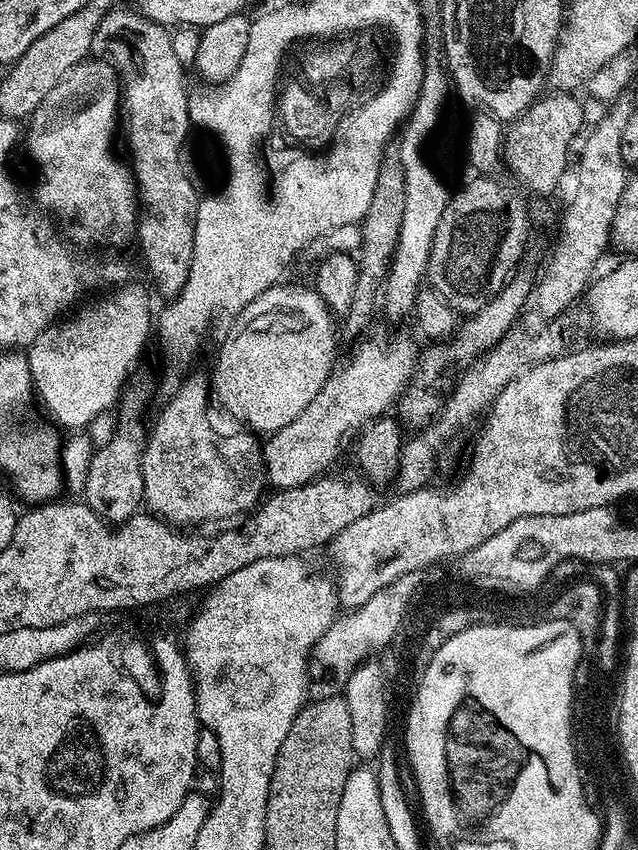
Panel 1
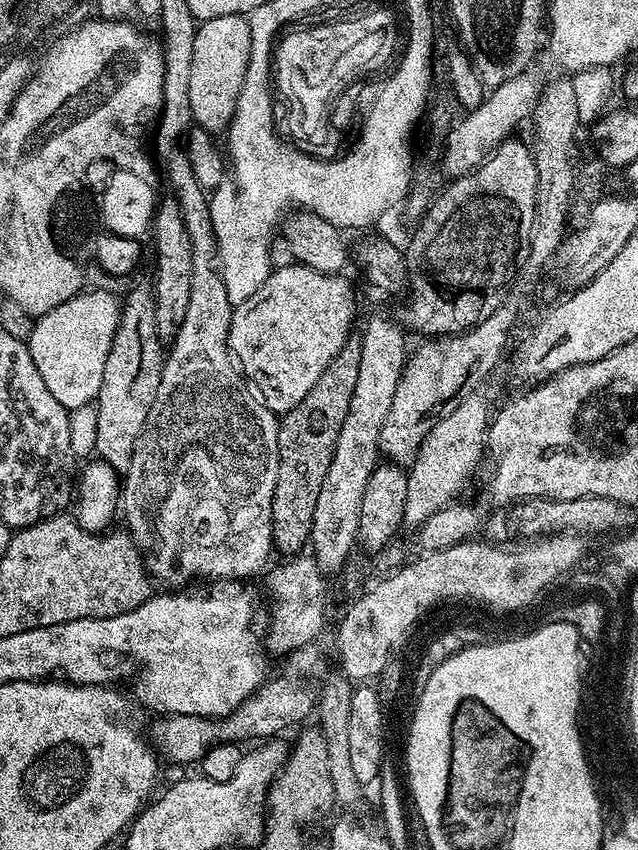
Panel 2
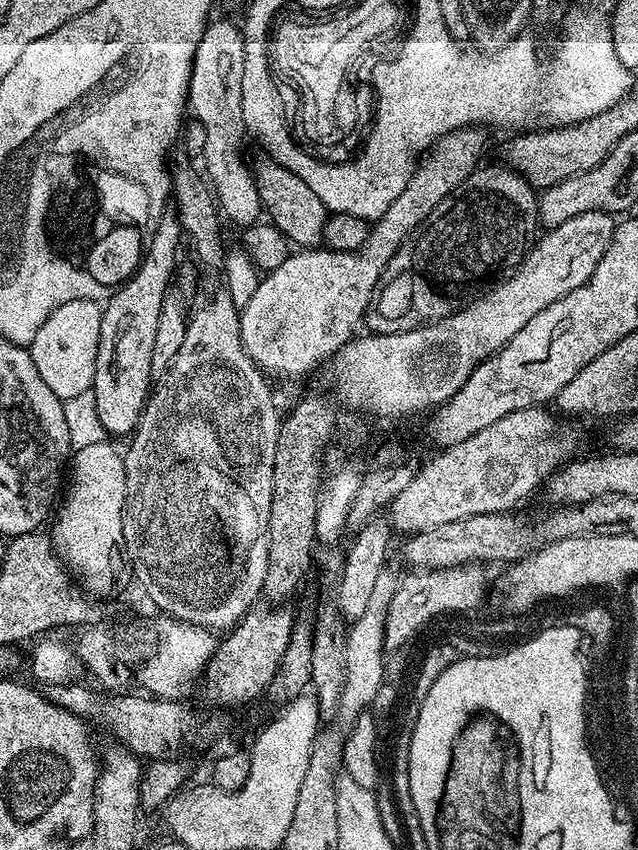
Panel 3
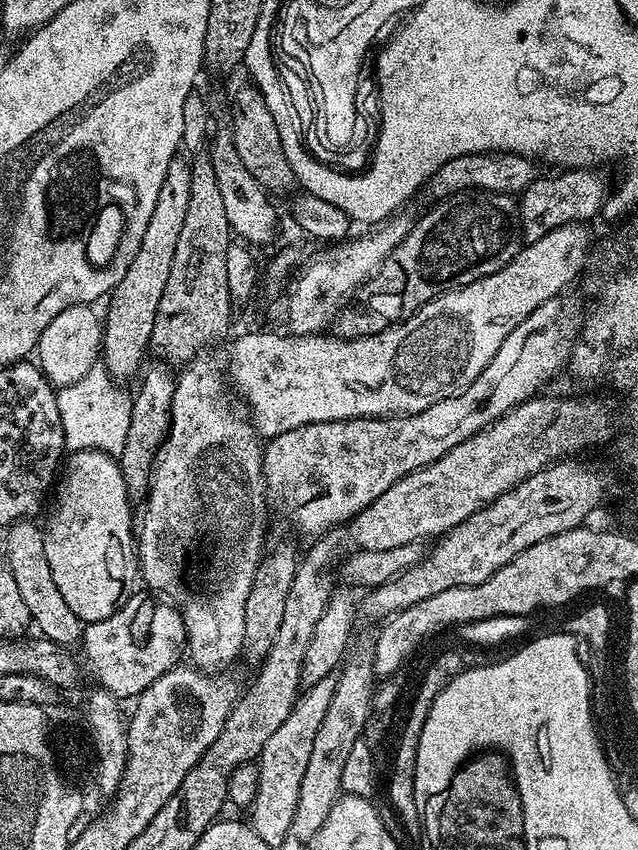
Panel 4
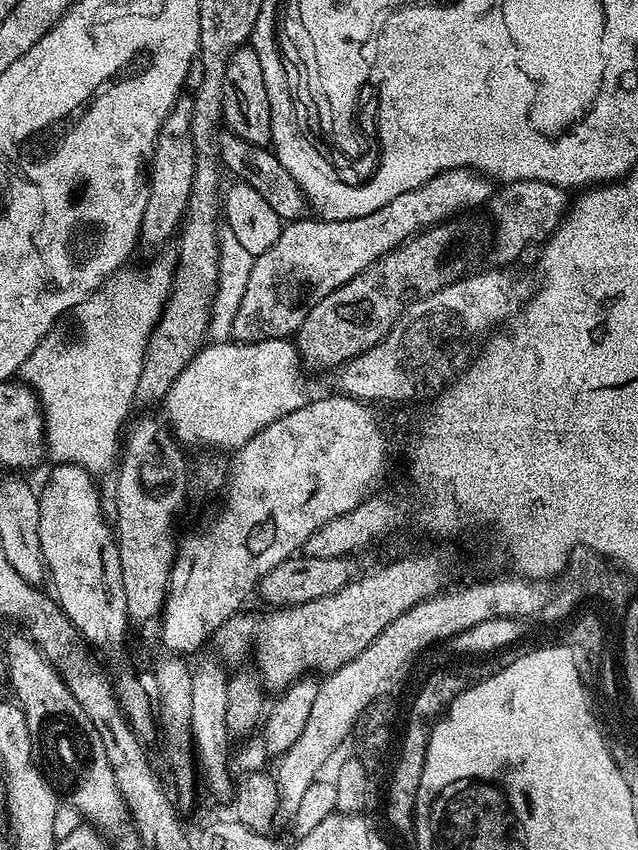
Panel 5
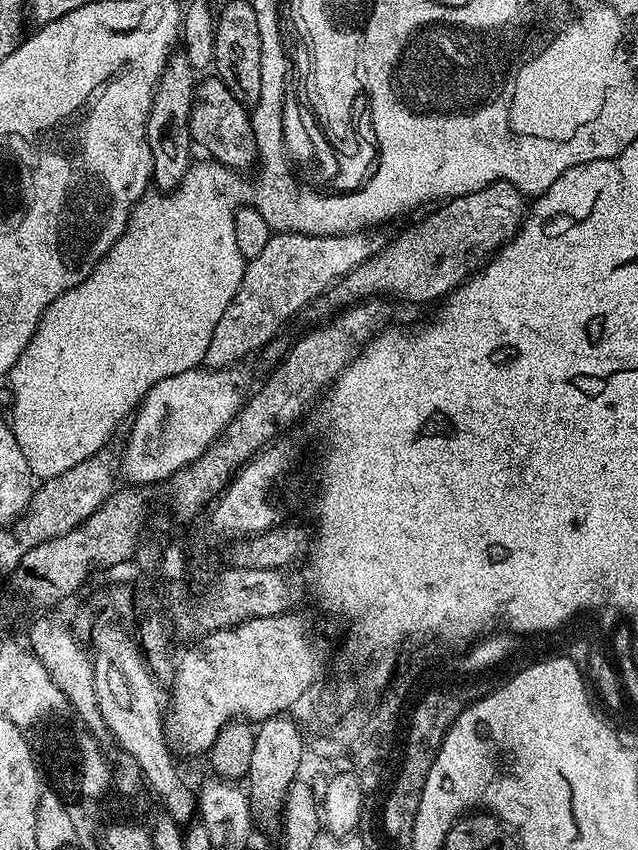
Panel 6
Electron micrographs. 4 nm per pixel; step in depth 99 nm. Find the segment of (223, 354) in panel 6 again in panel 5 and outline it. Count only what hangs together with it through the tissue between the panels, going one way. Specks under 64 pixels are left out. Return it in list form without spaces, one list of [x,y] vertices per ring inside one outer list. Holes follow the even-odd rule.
[[[451,168],[422,182],[422,186],[414,186],[414,190],[398,194],[382,210],[374,210],[374,214],[362,218],[305,218],[285,223],[278,242],[253,259],[246,294],[238,302],[231,339],[249,344],[295,337],[306,314],[326,294],[338,290],[338,286],[350,282],[350,278],[362,274],[375,260],[393,252],[425,228],[451,221],[456,211],[487,205],[493,191],[493,177],[473,168]]]

